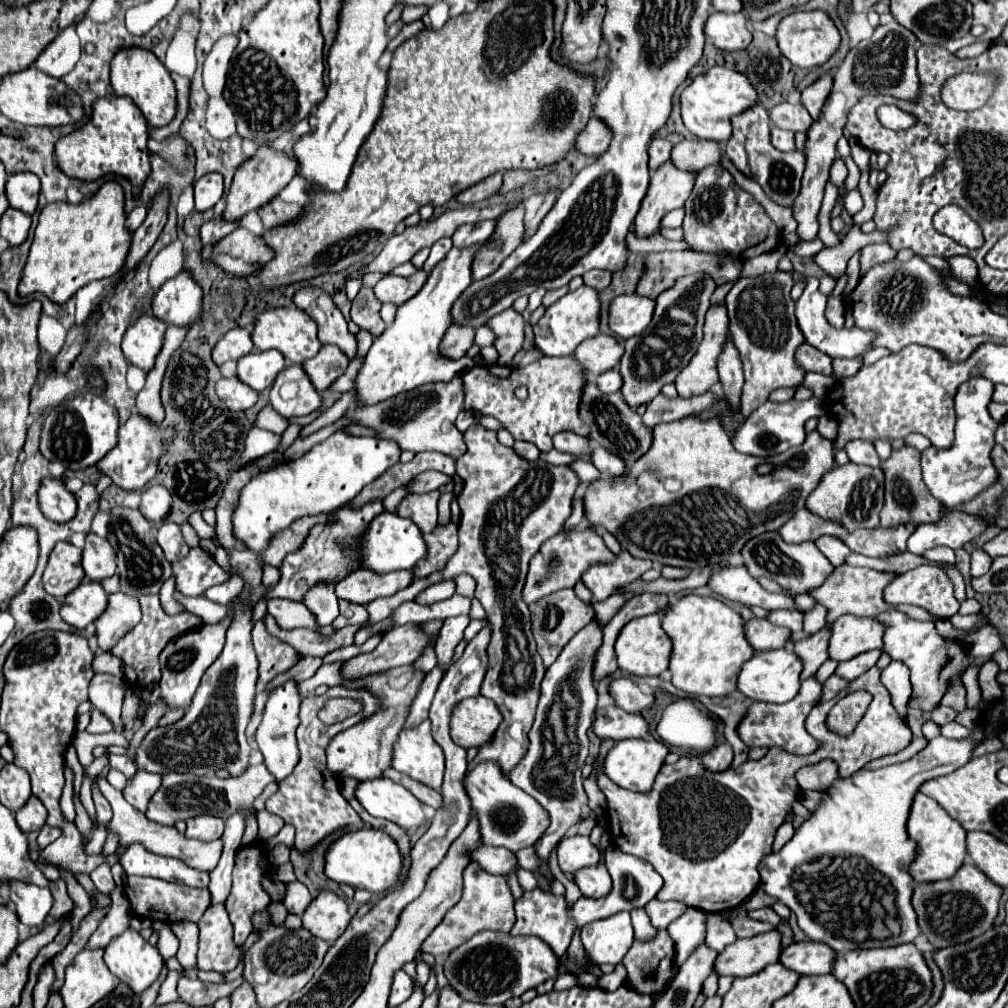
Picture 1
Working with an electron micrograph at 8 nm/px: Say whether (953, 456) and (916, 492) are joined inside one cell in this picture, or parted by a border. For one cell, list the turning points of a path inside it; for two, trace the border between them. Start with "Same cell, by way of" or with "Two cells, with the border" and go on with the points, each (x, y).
Two cells, with the border (920, 453), (920, 465), (924, 485), (927, 486), (929, 492), (935, 498), (937, 498), (937, 500), (941, 502), (941, 504), (944, 504), (950, 511)

